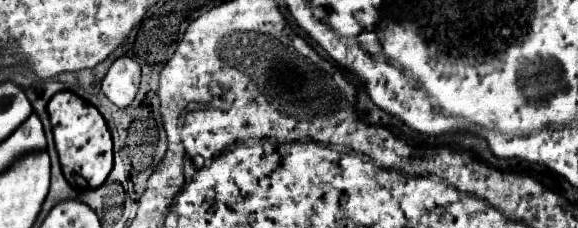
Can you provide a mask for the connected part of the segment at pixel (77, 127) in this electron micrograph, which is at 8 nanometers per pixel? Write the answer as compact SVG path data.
M68 90L52 96L52 100L48 102L48 114L64 176L70 180L74 188L76 186L84 186L84 190L98 188L112 170L112 136L102 114L90 102Z

